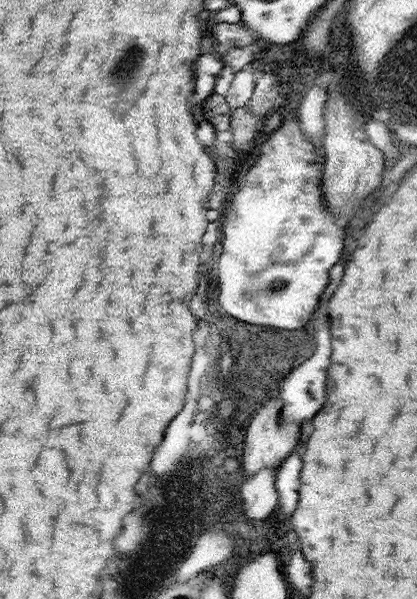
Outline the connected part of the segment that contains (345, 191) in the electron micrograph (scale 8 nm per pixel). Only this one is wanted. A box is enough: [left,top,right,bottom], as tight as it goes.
[320,89,386,219]

